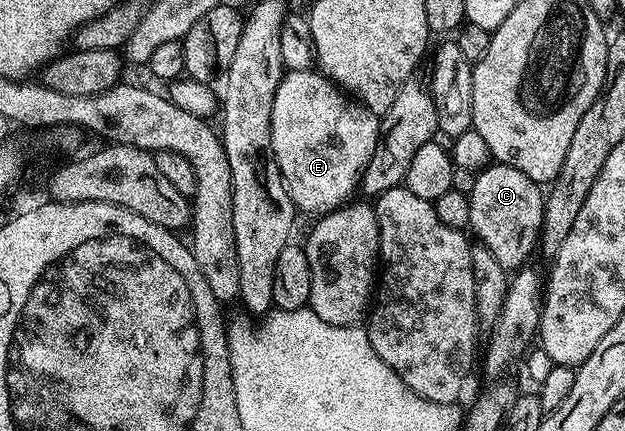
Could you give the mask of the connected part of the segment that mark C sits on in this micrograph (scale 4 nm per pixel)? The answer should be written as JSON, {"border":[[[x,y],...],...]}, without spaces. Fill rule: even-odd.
{"border":[[[491,163],[477,173],[475,185],[469,194],[472,218],[469,231],[478,235],[477,239],[486,244],[500,266],[507,270],[517,270],[527,263],[542,235],[544,217],[543,189],[532,178],[520,174],[507,164]]]}

